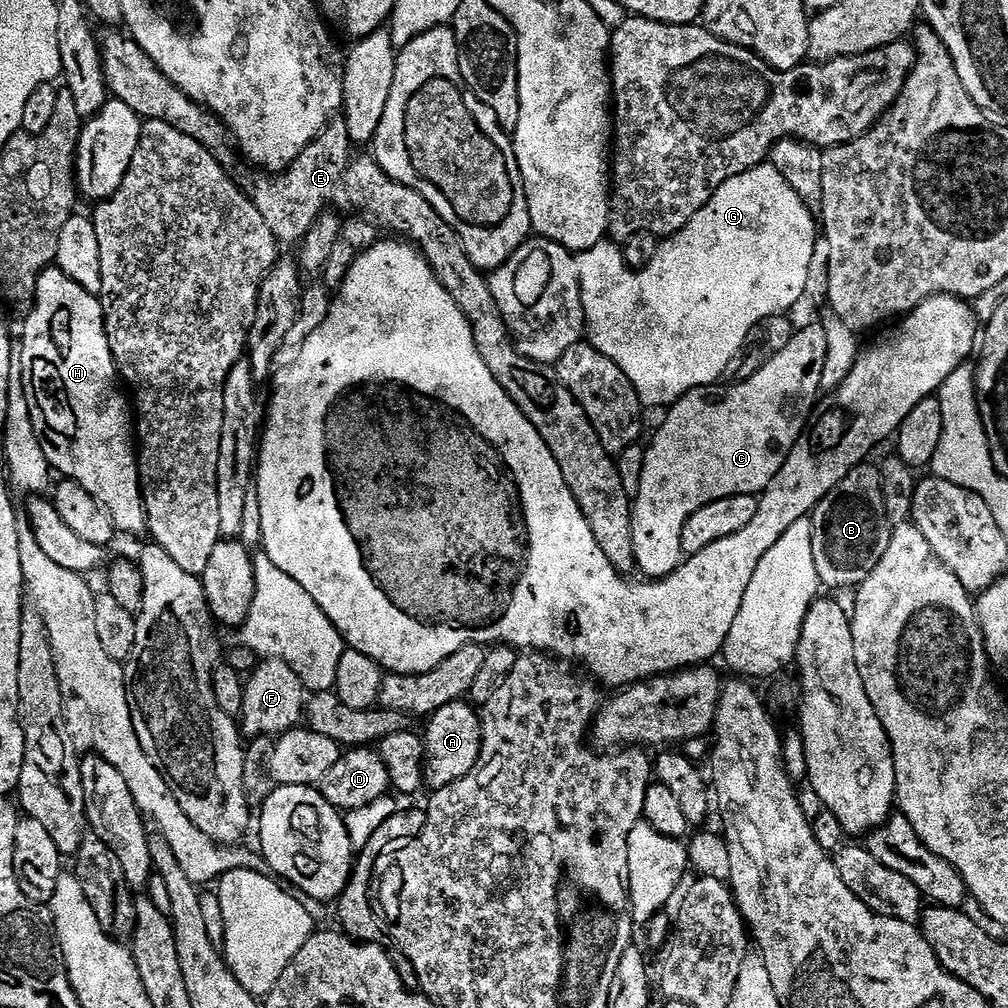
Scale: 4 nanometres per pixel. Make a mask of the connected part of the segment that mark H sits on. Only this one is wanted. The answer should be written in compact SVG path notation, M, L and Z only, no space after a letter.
M59 266L47 268L38 278L36 287L36 305L32 308L24 324L24 345L18 348L18 363L22 370L22 382L26 390L26 402L30 406L30 418L34 422L34 430L40 435L44 445L44 453L48 459L49 469L56 468L61 473L61 477L78 482L82 490L89 491L90 495L104 507L110 514L110 518L116 523L117 533L124 534L129 532L132 536L145 535L148 532L148 515L144 509L144 493L140 486L140 461L138 459L138 448L134 443L134 416L130 411L130 404L124 401L122 393L116 389L118 385L118 373L116 363L110 350L108 341L108 331L104 329L104 311L100 305L99 299L93 293L82 290L78 282L74 282L69 276L60 269Z

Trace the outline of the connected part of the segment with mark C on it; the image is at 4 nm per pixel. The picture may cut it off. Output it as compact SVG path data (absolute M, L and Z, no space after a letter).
M812 322L812 325L809 328L804 328L801 330L793 331L792 337L790 338L790 343L786 346L786 350L782 350L782 354L778 354L774 358L770 358L770 362L766 362L766 366L762 366L762 370L758 370L758 374L754 374L752 379L747 382L736 382L731 386L733 388L720 388L720 387L706 387L706 388L696 388L692 392L687 392L682 399L676 401L675 404L671 405L667 409L668 417L664 420L664 425L661 426L660 429L656 432L656 437L652 440L652 448L651 446L647 449L645 454L645 464L644 469L640 474L640 488L637 490L634 495L634 503L632 506L632 529L634 530L634 558L636 559L636 567L642 573L645 572L645 577L651 578L653 581L662 580L672 575L673 572L676 571L677 568L680 567L682 561L685 559L684 551L682 550L682 530L686 526L686 522L689 518L693 516L698 510L702 510L702 506L706 506L707 504L713 504L716 500L721 500L722 498L730 498L731 496L756 496L757 494L763 493L768 487L772 485L772 479L776 477L777 474L782 470L782 466L786 462L786 458L790 454L790 450L794 450L794 446L798 442L798 438L802 435L803 432L806 431L810 421L813 419L814 413L818 408L818 401L821 399L820 392L822 393L822 389L824 388L824 383L822 382L822 372L824 367L826 366L826 332L824 327L822 327L819 322Z

